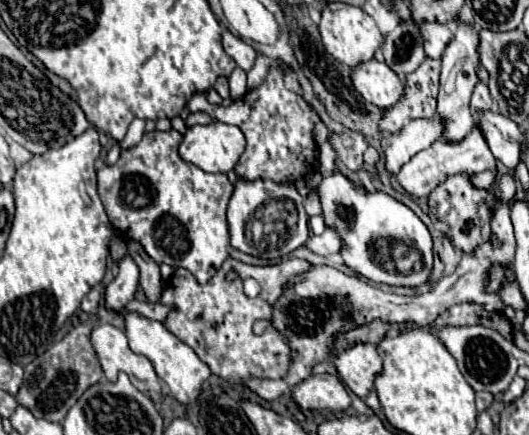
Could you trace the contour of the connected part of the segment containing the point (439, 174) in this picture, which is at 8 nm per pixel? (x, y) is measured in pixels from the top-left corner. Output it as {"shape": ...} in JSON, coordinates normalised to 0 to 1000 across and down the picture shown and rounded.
{"shape":[[[898,285],[894,299],[868,326],[849,326],[841,317],[826,322],[819,336],[811,336],[807,345],[796,345],[792,354],[784,354],[754,395],[750,395],[750,418],[762,428],[766,441],[773,441],[784,455],[807,455],[811,441],[834,418],[841,414],[841,405],[853,405],[856,395],[887,395],[887,400],[902,400],[913,391],[924,391],[936,382],[936,359],[928,354],[921,322],[909,303],[909,294]]]}

